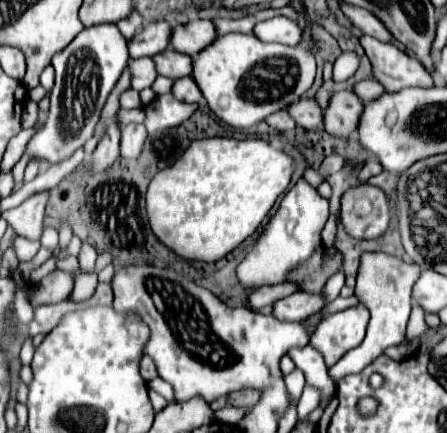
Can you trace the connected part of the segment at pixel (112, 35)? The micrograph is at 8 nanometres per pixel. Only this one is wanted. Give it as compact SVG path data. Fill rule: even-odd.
M117 25L85 27L77 35L77 41L71 41L69 47L53 57L51 65L55 67L55 85L51 89L49 117L43 129L39 129L39 133L35 133L29 141L27 153L49 163L61 163L81 149L93 137L103 105L127 67L127 61L127 41L119 33Z

